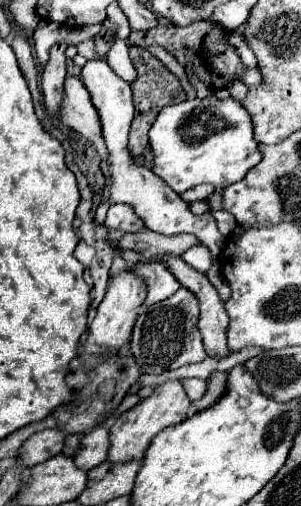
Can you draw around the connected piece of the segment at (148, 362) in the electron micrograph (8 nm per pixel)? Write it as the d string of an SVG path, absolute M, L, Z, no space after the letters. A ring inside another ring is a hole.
M179 288L169 300L163 300L161 304L143 308L137 316L137 324L133 328L131 338L133 358L143 368L143 372L163 374L169 370L177 370L185 364L205 360L207 352L197 330L197 318L199 318L197 298L187 288Z

